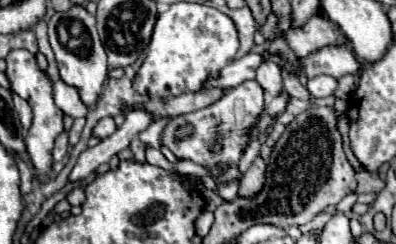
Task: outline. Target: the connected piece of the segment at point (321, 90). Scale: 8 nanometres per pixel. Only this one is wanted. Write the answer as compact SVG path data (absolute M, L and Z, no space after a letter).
M316 76L316 78L308 80L308 90L316 98L332 96L336 88L338 88L338 80L332 78L332 76Z

